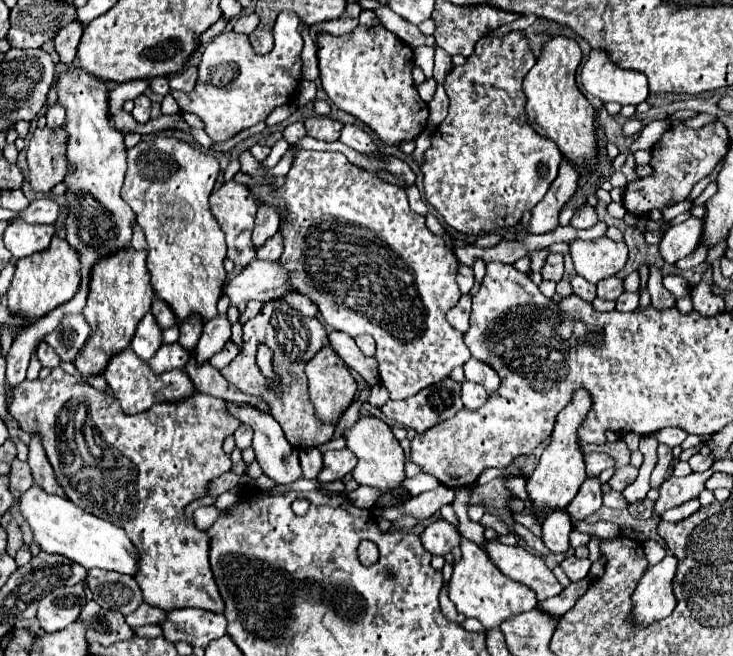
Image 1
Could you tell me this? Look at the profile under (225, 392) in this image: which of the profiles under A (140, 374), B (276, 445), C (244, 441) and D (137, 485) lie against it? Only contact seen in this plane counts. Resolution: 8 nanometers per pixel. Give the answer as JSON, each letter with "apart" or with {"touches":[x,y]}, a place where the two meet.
{"A":{"touches":[190,379]},"B":{"touches":[247,403]},"C":"apart","D":{"touches":[211,395]}}

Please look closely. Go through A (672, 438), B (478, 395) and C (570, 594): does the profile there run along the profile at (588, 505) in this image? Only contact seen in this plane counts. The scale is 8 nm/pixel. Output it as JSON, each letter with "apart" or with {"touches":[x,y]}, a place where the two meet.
{"A":"apart","B":"apart","C":"apart"}

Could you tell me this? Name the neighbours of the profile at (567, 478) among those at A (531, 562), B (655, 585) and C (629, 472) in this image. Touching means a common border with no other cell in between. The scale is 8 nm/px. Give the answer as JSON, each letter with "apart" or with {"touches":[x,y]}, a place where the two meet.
{"A":"apart","B":"apart","C":"apart"}

